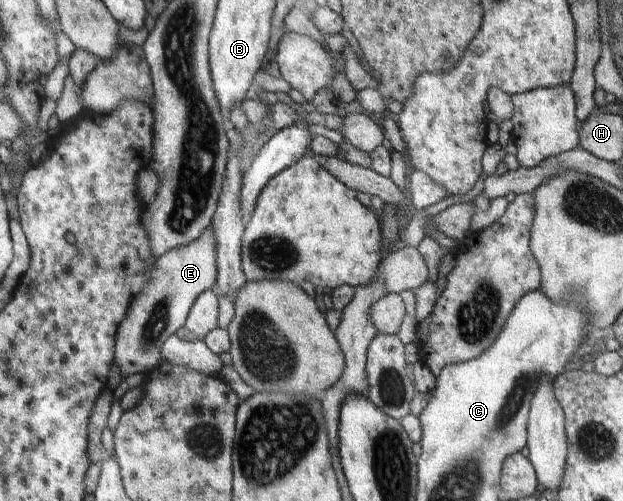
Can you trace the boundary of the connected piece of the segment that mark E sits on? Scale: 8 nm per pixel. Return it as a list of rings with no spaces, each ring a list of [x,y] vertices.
[[[209,228],[198,240],[157,258],[150,282],[141,295],[134,299],[118,331],[115,364],[121,368],[123,380],[138,373],[146,376],[153,368],[160,366],[165,357],[162,354],[164,343],[186,326],[197,298],[216,286],[217,274],[217,244]]]

